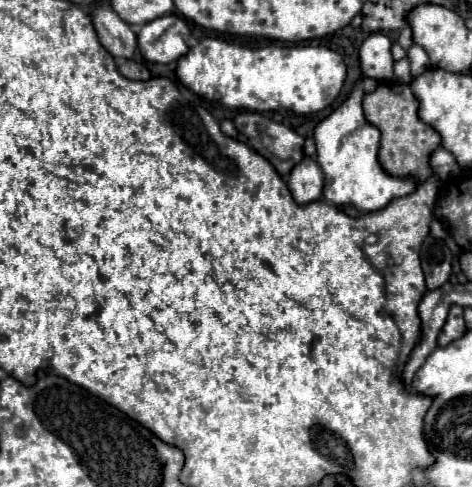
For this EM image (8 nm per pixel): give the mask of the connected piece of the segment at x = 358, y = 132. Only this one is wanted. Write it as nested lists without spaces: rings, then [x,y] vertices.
[[[360,78],[348,98],[334,108],[314,128],[316,160],[324,172],[324,198],[332,204],[352,204],[362,212],[374,212],[384,208],[390,200],[414,192],[416,184],[410,178],[394,178],[378,164],[378,142],[380,130],[372,126],[362,112],[364,94],[374,92],[378,82],[374,78]]]

